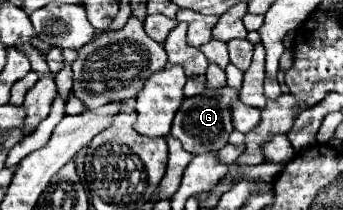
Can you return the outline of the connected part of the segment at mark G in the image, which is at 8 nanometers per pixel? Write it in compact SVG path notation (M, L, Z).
M222 87L216 89L214 93L202 93L196 97L186 97L180 105L180 109L176 111L174 123L172 123L172 135L176 139L182 141L184 149L200 155L200 153L210 153L210 151L218 151L224 145L228 145L228 137L234 131L234 123L232 123L232 115L230 115L230 105L238 101L238 91L232 87Z

